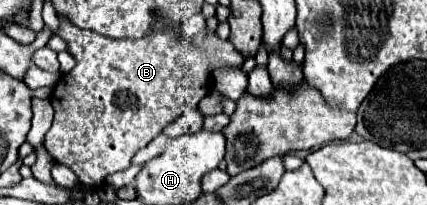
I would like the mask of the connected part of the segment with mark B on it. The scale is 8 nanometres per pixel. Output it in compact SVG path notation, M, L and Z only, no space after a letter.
M61 19L57 35L67 41L77 65L53 87L51 105L55 117L43 145L55 163L69 167L77 175L79 185L99 189L105 183L103 177L129 169L133 155L183 113L189 97L185 97L179 81L185 77L185 71L187 77L199 79L197 101L191 97L191 107L195 107L211 89L211 61L223 65L243 63L229 39L221 41L215 33L203 29L191 43L183 43L179 31L181 25L175 25L153 31L143 39L109 39Z

